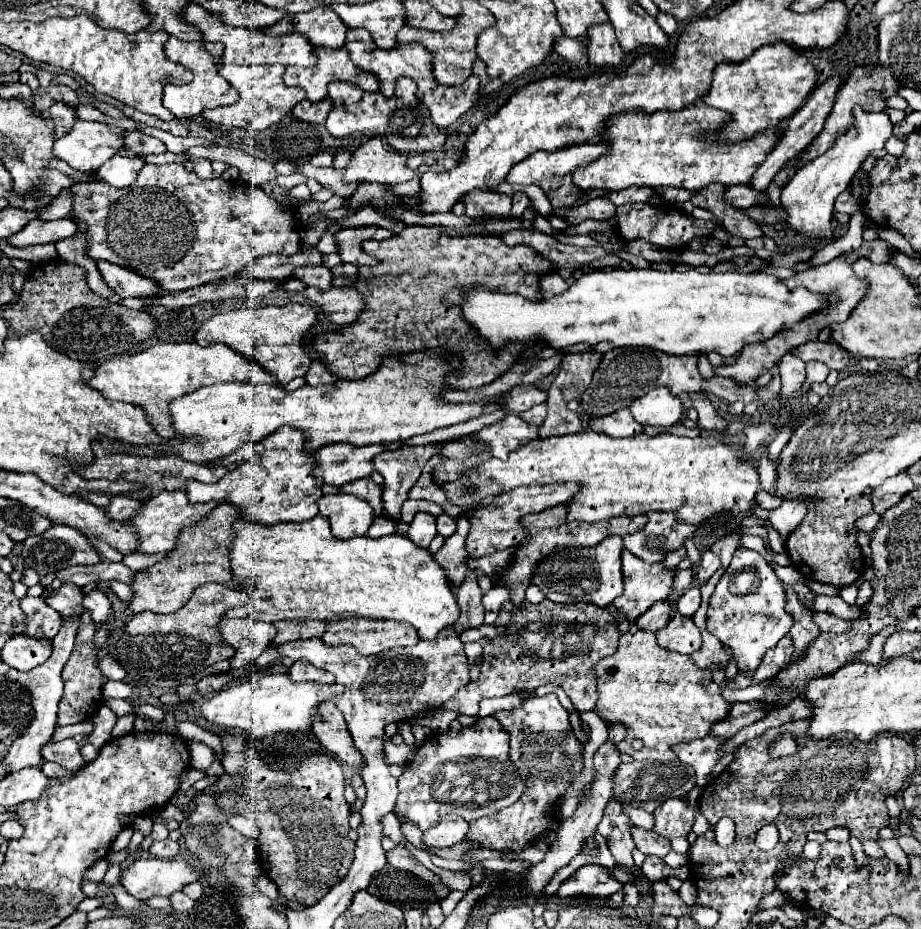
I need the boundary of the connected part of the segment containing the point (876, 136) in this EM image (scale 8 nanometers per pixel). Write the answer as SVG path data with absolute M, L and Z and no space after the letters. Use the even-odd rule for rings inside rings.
M853 108L853 124L851 128L835 140L835 144L803 168L795 172L791 182L781 192L781 202L787 212L787 224L797 232L831 238L831 218L833 218L833 202L835 198L849 186L855 172L863 166L865 158L873 150L881 150L885 140L893 134L893 124L887 112L865 112L863 108Z

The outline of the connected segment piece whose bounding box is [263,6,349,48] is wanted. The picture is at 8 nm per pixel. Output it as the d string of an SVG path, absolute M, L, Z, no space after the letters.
M315 8L311 12L303 12L297 16L285 16L271 28L263 30L271 36L283 36L283 34L293 34L301 32L305 34L313 46L325 46L325 48L341 48L345 44L345 36L349 28L341 24L341 18L329 8Z

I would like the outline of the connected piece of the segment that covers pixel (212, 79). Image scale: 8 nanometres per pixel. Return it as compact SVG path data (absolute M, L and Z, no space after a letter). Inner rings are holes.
M169 38L165 44L165 56L177 64L183 64L185 68L193 70L195 78L191 84L187 86L173 86L167 84L165 86L165 96L163 96L163 106L167 110L171 110L177 118L191 118L201 114L205 108L215 108L215 106L231 106L237 102L237 90L233 90L233 86L219 76L219 68L221 64L221 54L223 54L223 46L221 44L213 44L213 42L181 42L177 38Z

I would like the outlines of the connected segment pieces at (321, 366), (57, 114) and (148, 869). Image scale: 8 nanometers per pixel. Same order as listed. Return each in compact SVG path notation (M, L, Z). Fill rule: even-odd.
M313 360L313 364L311 364L305 380L307 380L307 384L313 384L313 386L337 382L337 378L329 374L329 370L325 368L325 362L321 362L321 360Z
M57 102L57 104L53 104L49 110L41 112L41 116L53 120L53 124L55 124L55 138L65 136L65 134L73 128L73 124L77 122L75 108L67 106L65 102Z
M139 858L121 872L119 882L133 898L147 900L151 896L171 896L185 884L199 880L199 876L193 864L181 858Z

